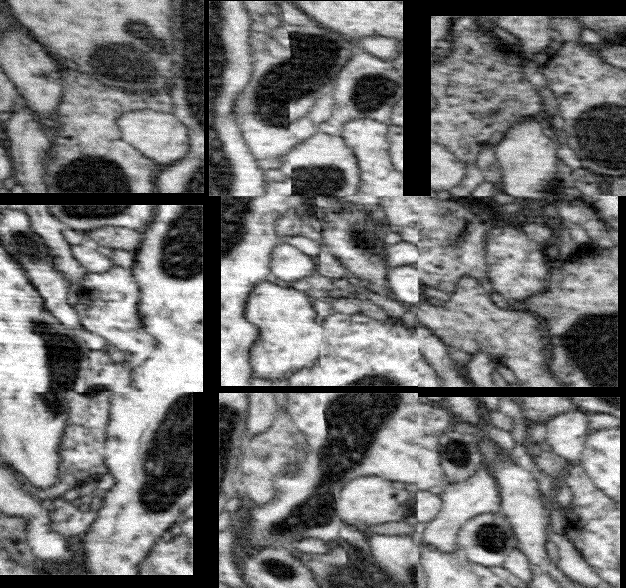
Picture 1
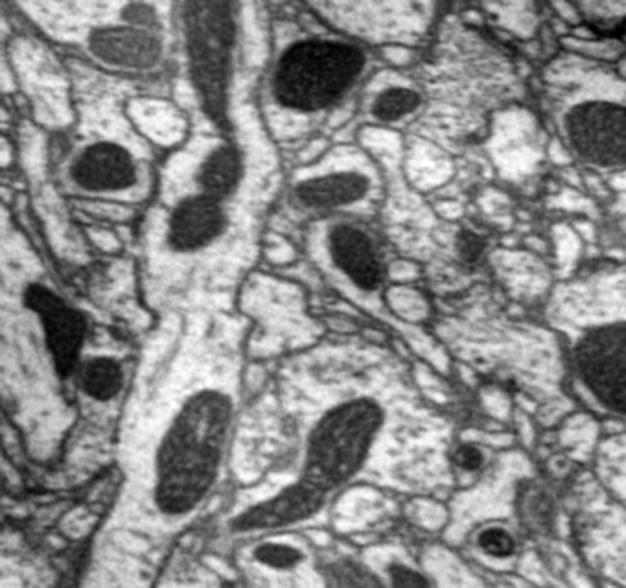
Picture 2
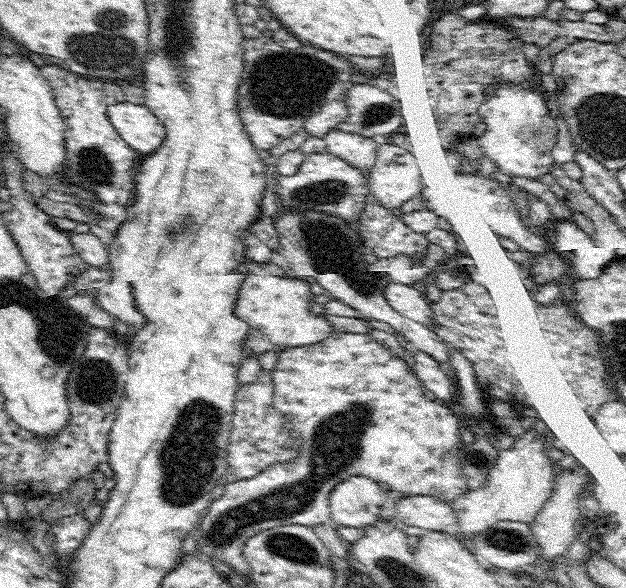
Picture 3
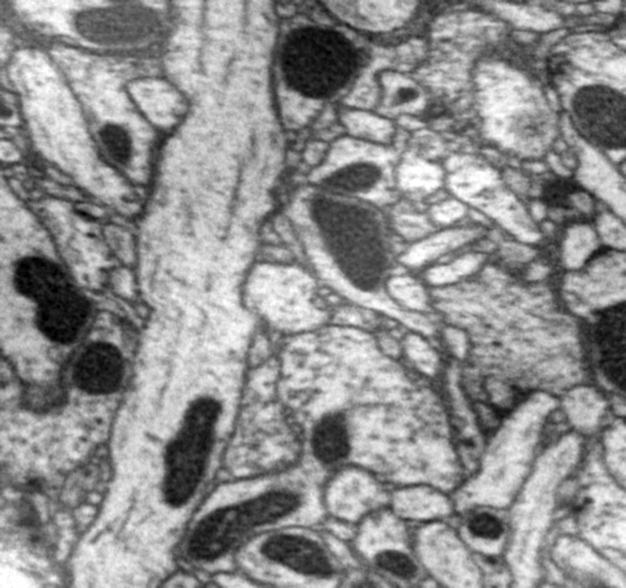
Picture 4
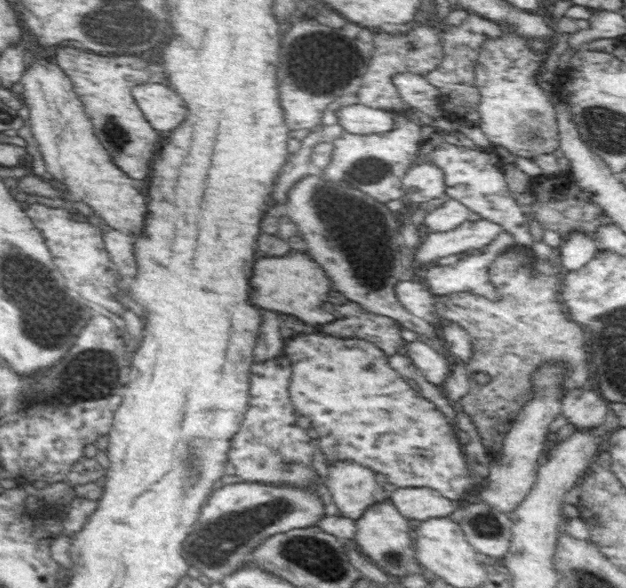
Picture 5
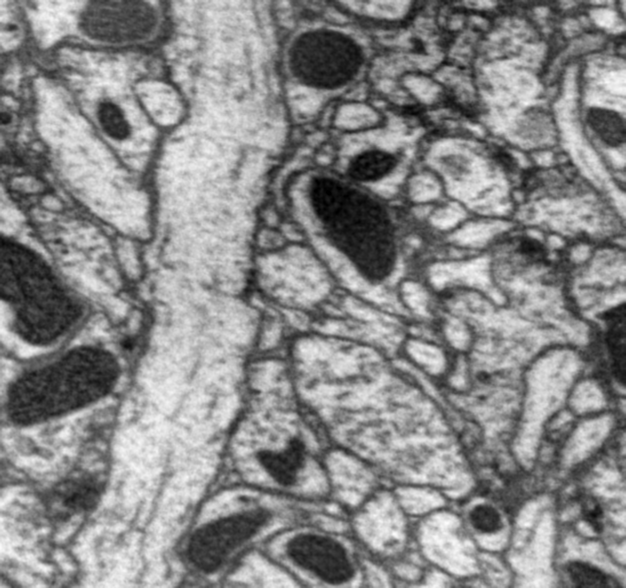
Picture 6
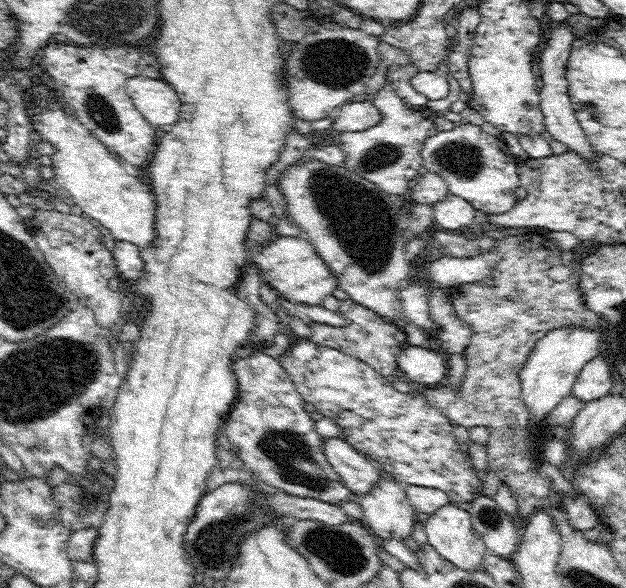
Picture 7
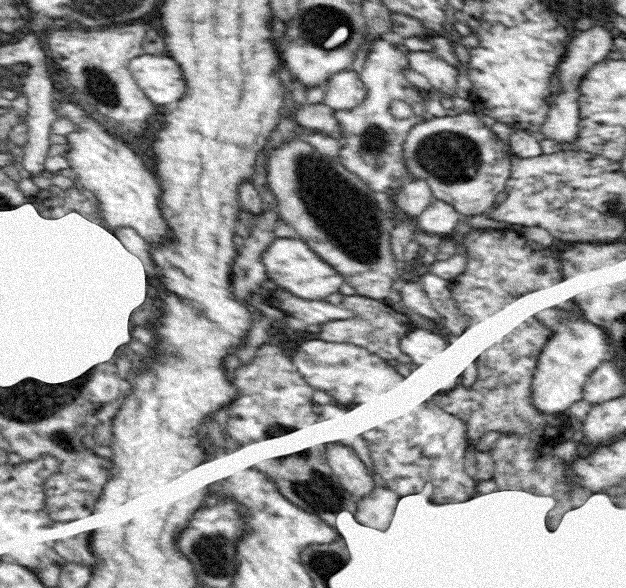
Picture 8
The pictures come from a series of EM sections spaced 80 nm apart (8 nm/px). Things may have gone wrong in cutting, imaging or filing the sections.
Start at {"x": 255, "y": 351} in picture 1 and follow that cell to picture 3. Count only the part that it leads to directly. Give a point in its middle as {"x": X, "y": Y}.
{"x": 281, "y": 309}

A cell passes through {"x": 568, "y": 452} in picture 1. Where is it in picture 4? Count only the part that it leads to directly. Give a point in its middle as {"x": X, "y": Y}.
{"x": 585, "y": 407}

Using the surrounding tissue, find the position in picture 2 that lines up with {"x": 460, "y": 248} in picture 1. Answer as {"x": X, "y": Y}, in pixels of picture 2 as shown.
{"x": 470, "y": 267}

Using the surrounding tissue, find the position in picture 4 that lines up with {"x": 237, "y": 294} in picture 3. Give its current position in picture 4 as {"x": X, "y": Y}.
{"x": 240, "y": 287}

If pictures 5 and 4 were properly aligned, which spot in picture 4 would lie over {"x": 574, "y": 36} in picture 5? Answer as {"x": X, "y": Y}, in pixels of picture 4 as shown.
{"x": 571, "y": 16}

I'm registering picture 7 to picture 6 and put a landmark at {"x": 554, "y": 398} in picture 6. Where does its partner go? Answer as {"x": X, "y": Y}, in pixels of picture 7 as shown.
{"x": 552, "y": 395}

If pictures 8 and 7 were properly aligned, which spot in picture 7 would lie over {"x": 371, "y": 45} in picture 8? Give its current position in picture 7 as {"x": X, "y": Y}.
{"x": 382, "y": 75}

